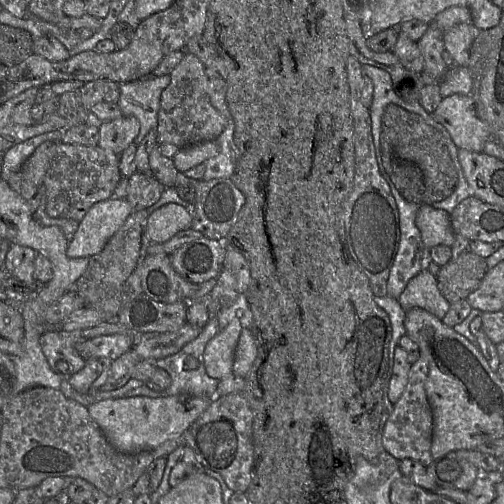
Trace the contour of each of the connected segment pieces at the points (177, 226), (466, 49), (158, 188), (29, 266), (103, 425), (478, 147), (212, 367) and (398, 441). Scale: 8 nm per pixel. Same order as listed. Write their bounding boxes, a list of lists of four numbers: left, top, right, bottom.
[[147,203,192,243],[443,23,480,67],[126,171,164,212],[5,244,38,290],[88,394,212,453],[432,94,491,152],[203,318,242,380],[382,357,434,467]]

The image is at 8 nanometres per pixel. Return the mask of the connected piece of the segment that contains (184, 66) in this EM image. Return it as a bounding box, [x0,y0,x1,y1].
[157,53,226,148]

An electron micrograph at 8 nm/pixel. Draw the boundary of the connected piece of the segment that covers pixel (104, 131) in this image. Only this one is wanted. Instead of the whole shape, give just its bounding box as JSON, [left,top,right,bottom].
[98,115,139,155]

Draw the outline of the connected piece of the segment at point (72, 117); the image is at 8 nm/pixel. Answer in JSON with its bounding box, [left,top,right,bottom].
[56,79,120,126]

